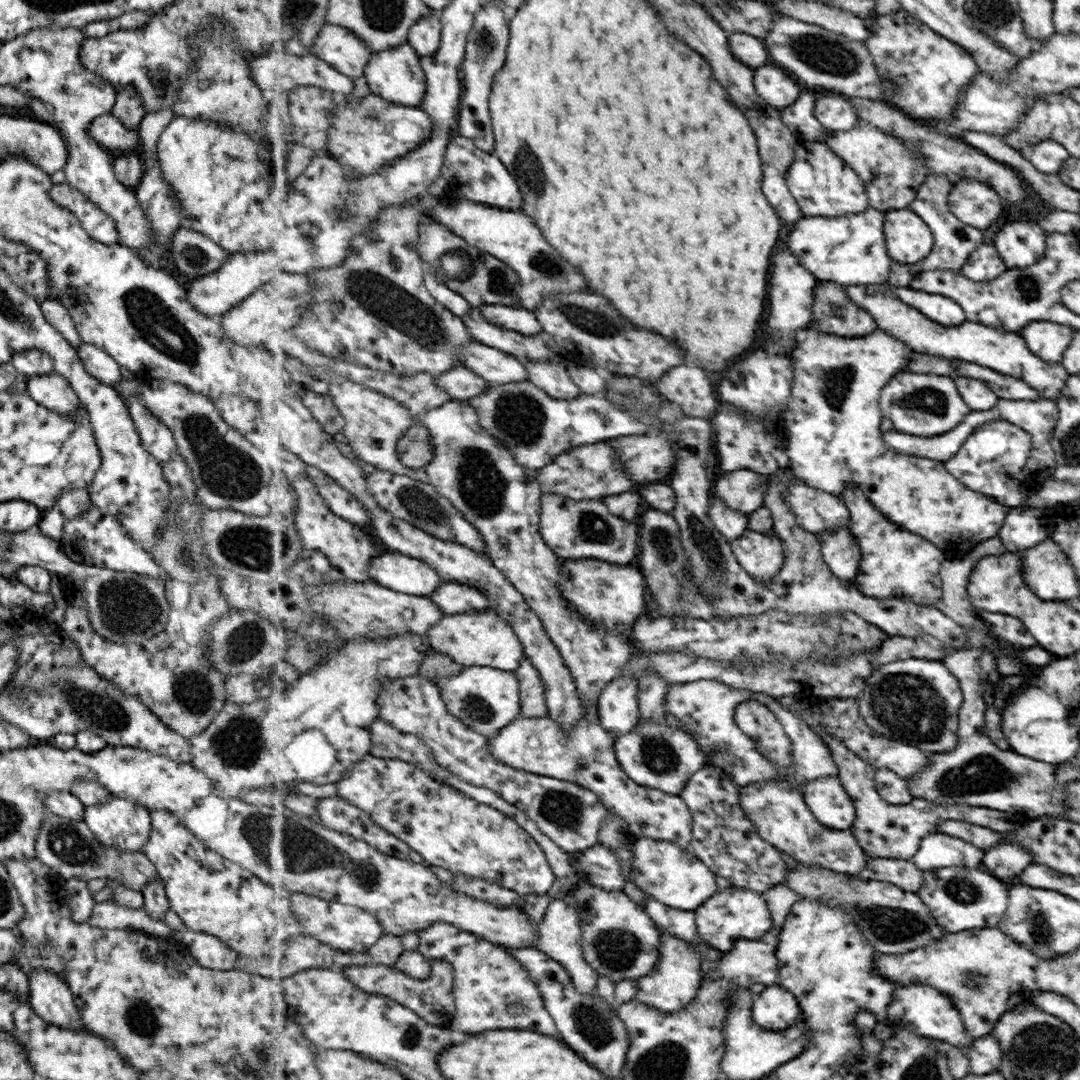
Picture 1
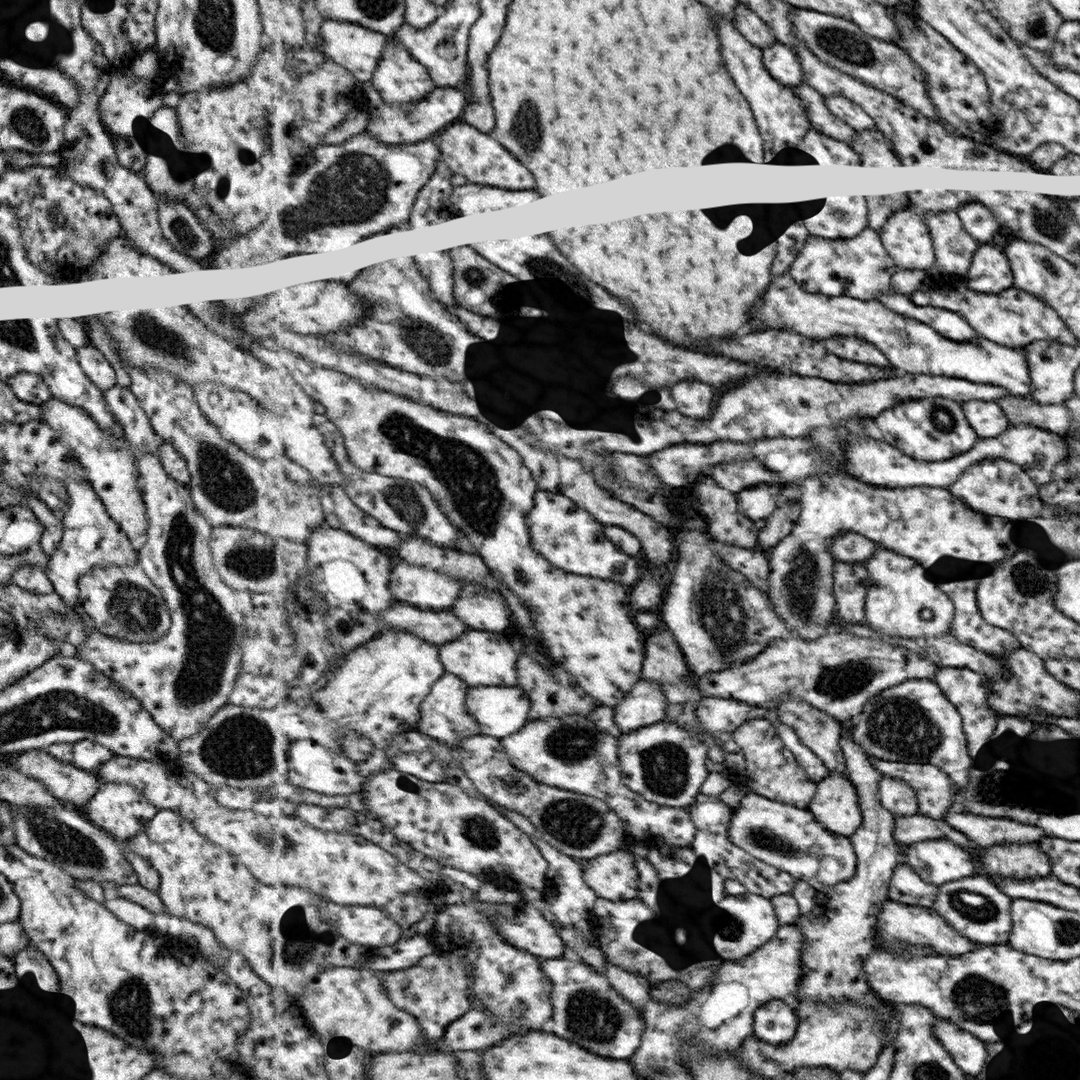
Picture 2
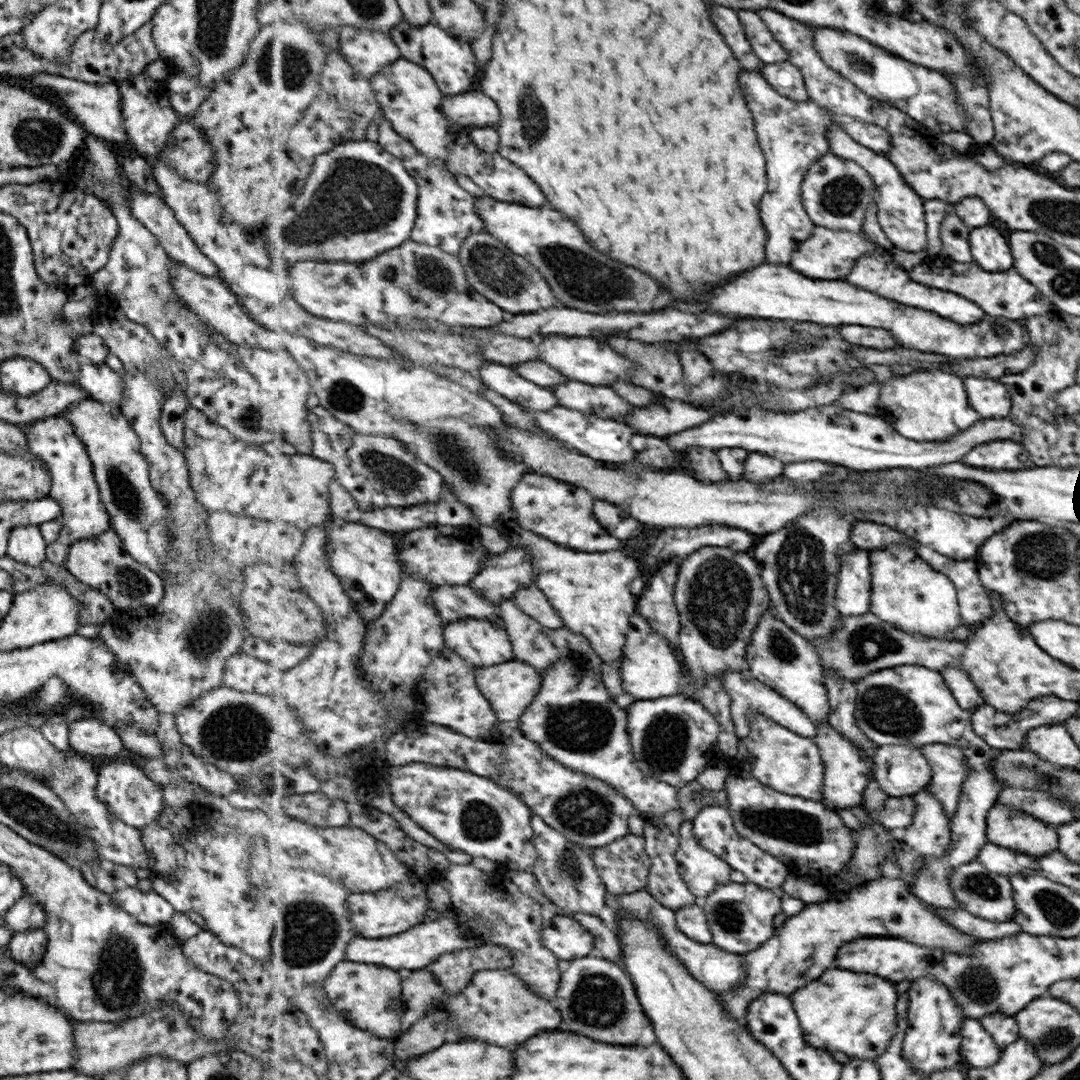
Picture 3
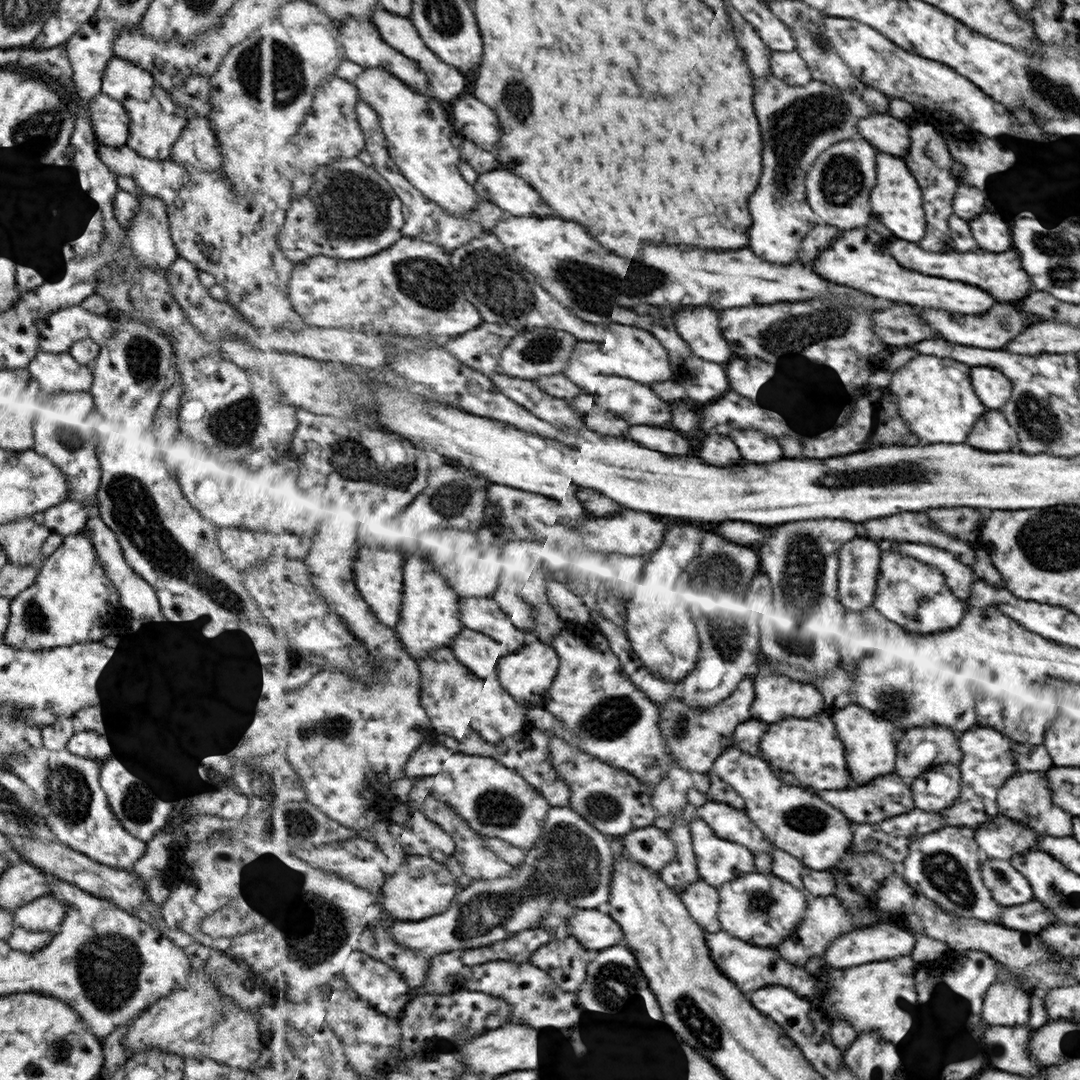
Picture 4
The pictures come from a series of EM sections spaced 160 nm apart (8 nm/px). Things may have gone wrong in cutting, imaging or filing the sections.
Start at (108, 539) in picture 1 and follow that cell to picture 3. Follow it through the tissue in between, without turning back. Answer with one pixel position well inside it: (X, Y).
(82, 515)

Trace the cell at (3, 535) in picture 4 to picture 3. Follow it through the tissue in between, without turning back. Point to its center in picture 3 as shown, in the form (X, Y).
(26, 546)

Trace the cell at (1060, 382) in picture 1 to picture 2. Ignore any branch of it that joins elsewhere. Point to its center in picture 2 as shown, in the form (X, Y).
(788, 306)

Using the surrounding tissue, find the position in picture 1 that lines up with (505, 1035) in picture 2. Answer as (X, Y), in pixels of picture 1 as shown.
(505, 1031)

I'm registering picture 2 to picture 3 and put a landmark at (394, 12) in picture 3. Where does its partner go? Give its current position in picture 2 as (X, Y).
(393, 3)

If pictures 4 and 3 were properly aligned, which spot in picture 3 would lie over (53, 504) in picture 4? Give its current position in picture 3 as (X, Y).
(51, 491)

